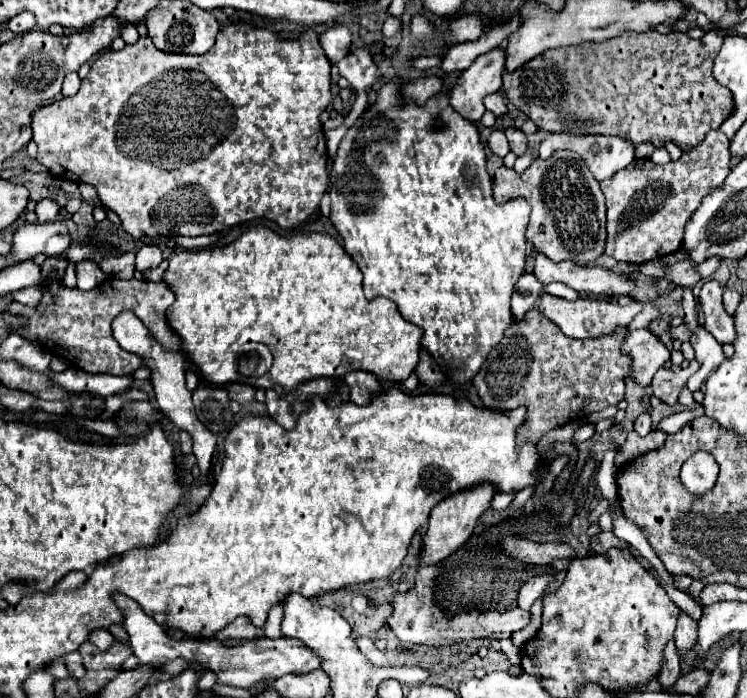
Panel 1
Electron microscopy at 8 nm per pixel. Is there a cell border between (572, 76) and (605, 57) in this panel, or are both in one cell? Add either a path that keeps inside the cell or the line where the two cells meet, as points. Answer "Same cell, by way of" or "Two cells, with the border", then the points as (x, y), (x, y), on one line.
Same cell, by way of (589, 64)

